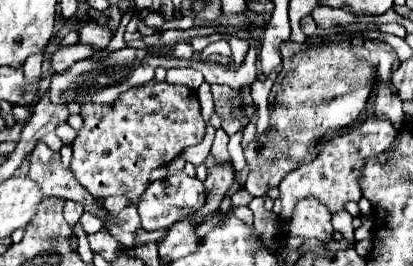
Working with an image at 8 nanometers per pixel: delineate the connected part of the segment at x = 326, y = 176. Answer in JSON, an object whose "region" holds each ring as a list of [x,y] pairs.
{"region":[[[369,114],[351,132],[335,136],[329,144],[325,144],[325,148],[319,152],[319,156],[311,164],[303,164],[303,166],[291,170],[281,180],[279,192],[281,192],[283,210],[279,214],[279,220],[283,224],[287,224],[287,220],[291,220],[291,212],[295,210],[295,204],[303,198],[319,200],[321,204],[325,204],[329,208],[331,214],[345,210],[347,202],[359,200],[361,198],[361,188],[357,184],[357,178],[361,174],[359,168],[363,166],[363,158],[387,150],[391,146],[391,142],[395,140],[395,134],[397,134],[395,126],[383,114]]]}

